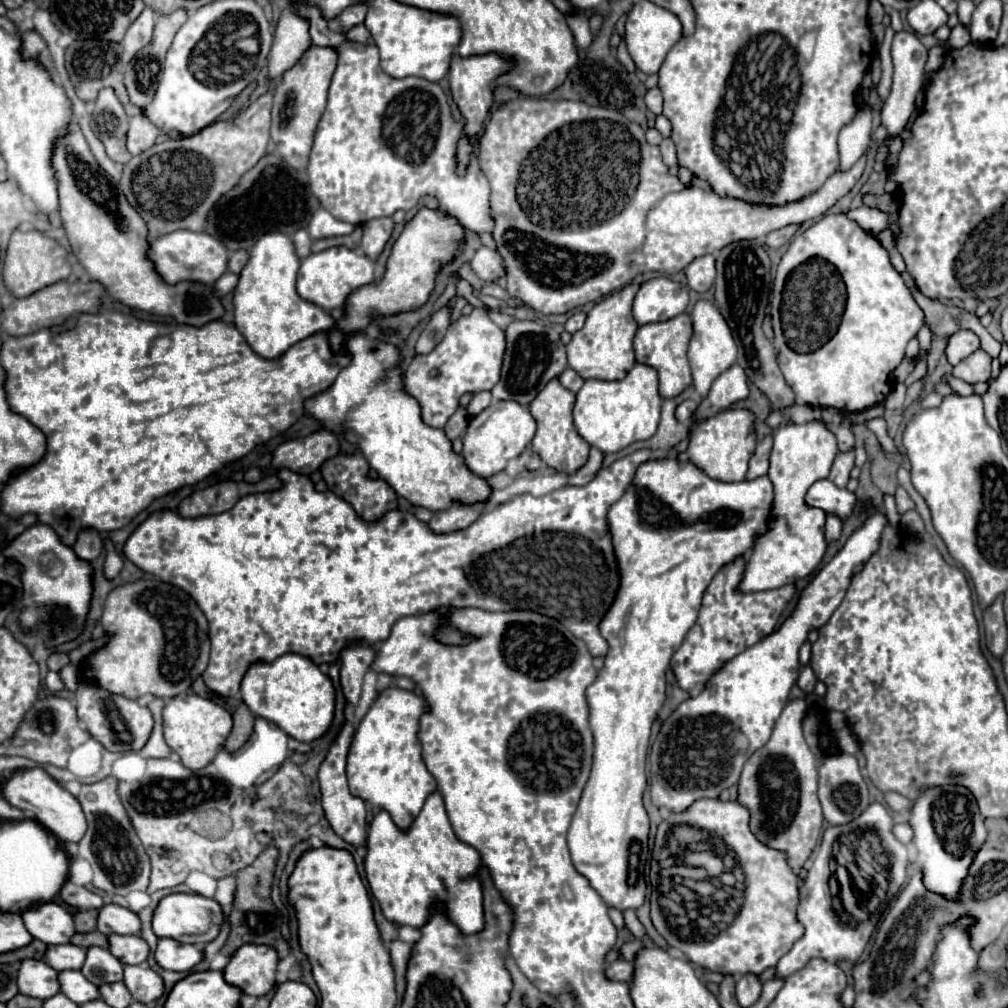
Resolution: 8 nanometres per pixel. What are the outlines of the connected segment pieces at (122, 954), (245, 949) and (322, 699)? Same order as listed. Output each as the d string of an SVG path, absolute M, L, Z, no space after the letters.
M110 935L108 943L108 951L124 965L140 965L150 953L148 943L138 935Z
M242 945L224 967L224 981L242 989L242 995L266 995L276 981L278 955L266 945Z
M286 653L272 663L252 663L242 677L240 693L242 701L254 715L276 723L286 735L304 743L314 741L326 733L334 717L332 681L308 657L296 653Z

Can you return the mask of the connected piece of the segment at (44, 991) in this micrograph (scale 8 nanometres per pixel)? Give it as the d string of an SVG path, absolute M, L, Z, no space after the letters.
M24 959L18 969L18 989L22 995L48 999L60 991L56 971L38 959Z

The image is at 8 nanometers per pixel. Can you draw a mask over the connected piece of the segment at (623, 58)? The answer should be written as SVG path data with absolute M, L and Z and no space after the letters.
M622 39L620 45L617 48L617 59L629 72L634 72L636 70L636 66L632 58L630 57L624 39Z

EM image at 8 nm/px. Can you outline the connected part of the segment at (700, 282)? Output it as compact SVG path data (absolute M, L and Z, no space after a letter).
M702 255L698 259L694 259L686 269L684 269L686 277L688 277L688 285L690 289L704 293L712 287L714 277L716 277L716 269L714 269L714 255Z

